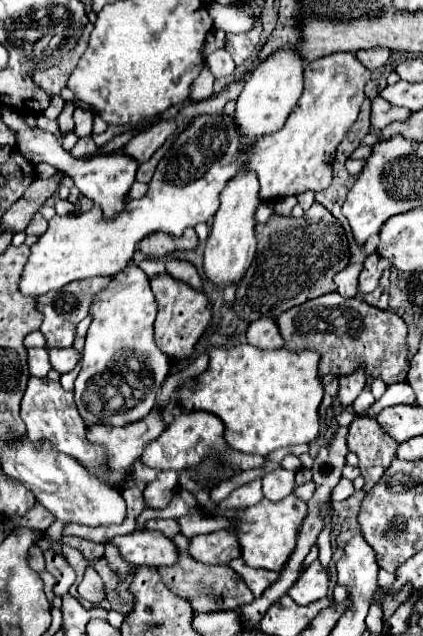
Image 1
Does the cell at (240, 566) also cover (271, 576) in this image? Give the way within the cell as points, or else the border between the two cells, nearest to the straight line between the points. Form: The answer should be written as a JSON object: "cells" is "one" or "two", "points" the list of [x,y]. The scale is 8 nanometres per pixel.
{"cells":"one","points":[[262,575]]}

